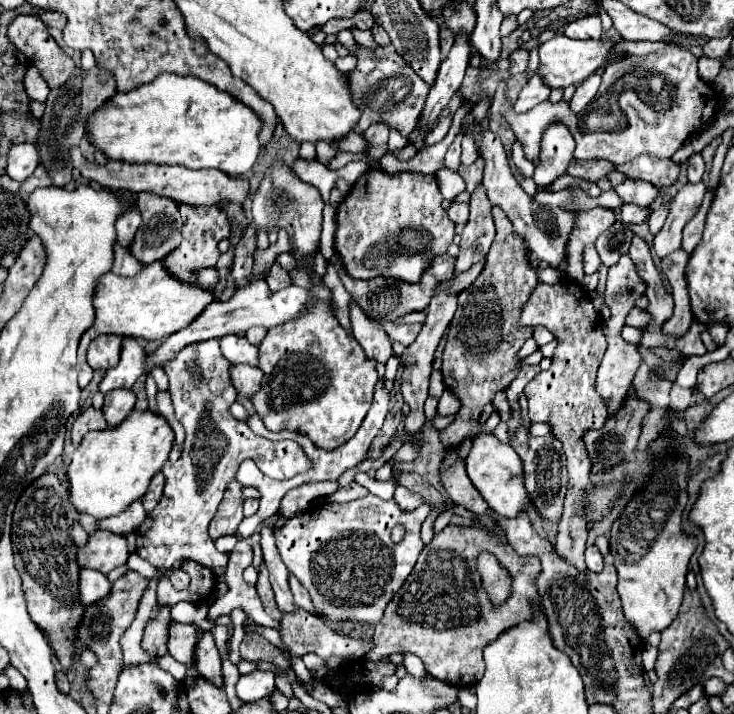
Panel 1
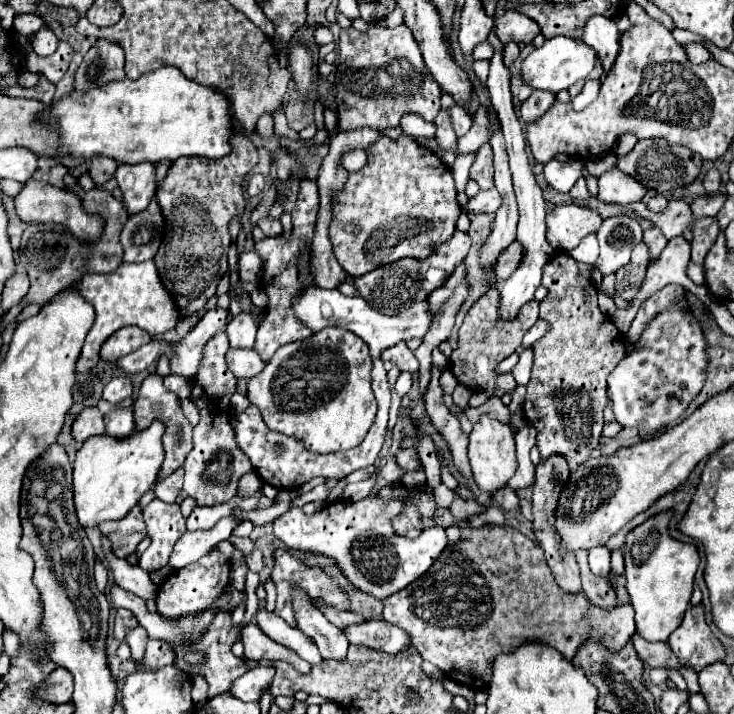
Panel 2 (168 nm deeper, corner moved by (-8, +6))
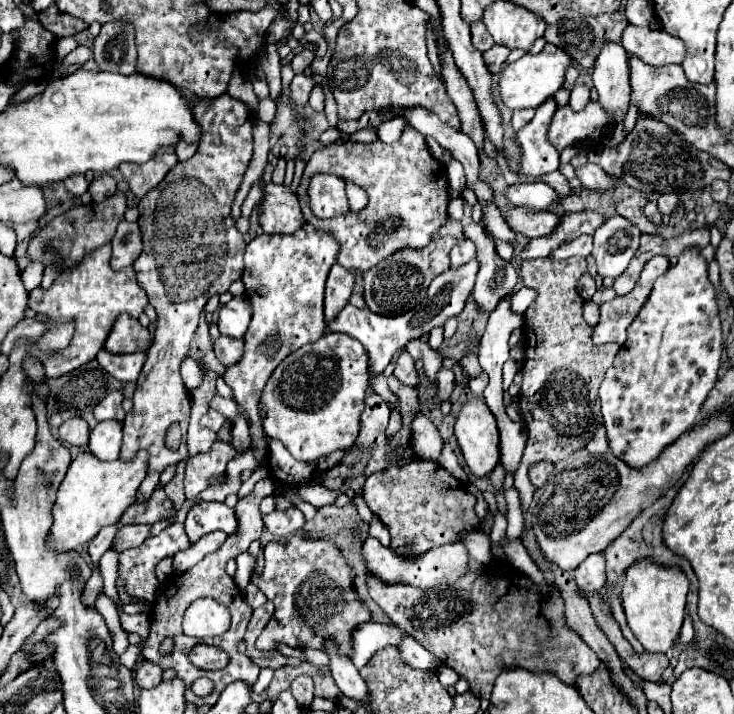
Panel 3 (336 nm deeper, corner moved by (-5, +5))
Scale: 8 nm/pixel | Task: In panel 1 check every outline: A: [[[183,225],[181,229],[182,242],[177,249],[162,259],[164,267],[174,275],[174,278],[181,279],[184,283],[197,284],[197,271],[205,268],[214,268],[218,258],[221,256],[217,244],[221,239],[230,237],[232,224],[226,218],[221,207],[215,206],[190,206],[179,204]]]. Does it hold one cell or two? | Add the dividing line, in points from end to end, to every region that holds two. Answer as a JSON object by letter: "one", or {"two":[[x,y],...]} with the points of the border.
{"A":"one"}

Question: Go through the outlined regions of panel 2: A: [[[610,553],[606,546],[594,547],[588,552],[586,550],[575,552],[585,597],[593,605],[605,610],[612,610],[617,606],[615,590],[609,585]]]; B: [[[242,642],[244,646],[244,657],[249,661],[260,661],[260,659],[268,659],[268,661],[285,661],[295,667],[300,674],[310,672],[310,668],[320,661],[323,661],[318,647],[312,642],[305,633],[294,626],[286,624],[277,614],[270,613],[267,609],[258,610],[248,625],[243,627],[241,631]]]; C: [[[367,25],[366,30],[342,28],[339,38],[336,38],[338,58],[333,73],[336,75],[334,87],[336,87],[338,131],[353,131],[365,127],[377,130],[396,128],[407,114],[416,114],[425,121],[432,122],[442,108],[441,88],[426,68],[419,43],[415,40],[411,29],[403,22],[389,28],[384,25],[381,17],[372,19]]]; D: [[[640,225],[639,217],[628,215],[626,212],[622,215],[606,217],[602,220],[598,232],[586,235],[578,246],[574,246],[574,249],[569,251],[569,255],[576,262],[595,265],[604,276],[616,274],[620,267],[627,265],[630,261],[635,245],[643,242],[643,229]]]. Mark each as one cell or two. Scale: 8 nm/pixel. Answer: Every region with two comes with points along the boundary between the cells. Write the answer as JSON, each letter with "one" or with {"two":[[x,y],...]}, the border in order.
{"A":{"two":[[588,552],[588,568],[595,575],[608,579]]},"B":{"two":[[256,617],[257,625],[264,633],[271,639],[294,650],[310,666]]},"C":"one","D":{"two":[[595,234],[598,241],[598,255],[594,262],[595,264]]}}

